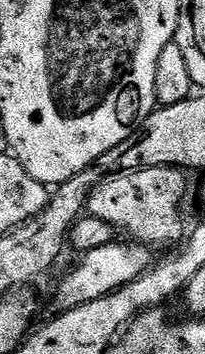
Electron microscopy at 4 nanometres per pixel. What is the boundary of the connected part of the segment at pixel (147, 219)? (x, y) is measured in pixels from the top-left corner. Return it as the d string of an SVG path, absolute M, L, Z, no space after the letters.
M139 167L136 171L120 171L117 175L110 175L95 185L90 196L86 198L86 211L92 217L100 217L100 221L108 221L114 226L115 232L122 234L123 231L126 234L123 236L135 243L149 245L154 249L158 249L161 243L177 244L184 235L182 202L186 199L186 178L188 178L187 172L177 167L153 167L152 169Z

